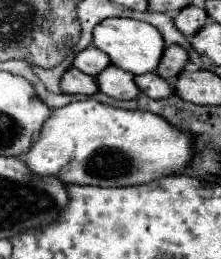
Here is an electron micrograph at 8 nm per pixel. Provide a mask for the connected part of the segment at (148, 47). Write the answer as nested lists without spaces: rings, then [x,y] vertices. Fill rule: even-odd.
[[[104,19],[94,27],[94,39],[92,45],[98,47],[100,51],[104,51],[112,65],[130,71],[134,75],[142,75],[142,73],[152,73],[158,63],[160,57],[164,53],[164,39],[158,33],[156,27],[144,23],[144,21],[136,21],[136,19]]]

